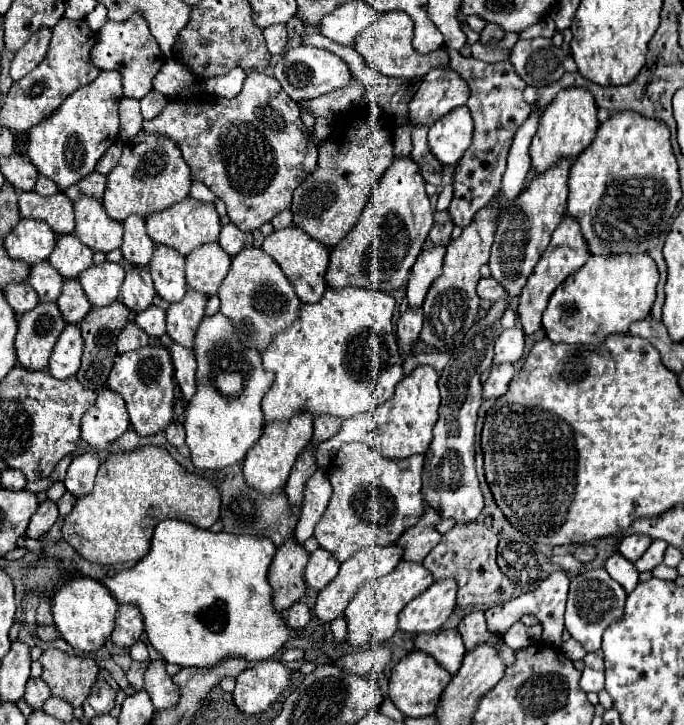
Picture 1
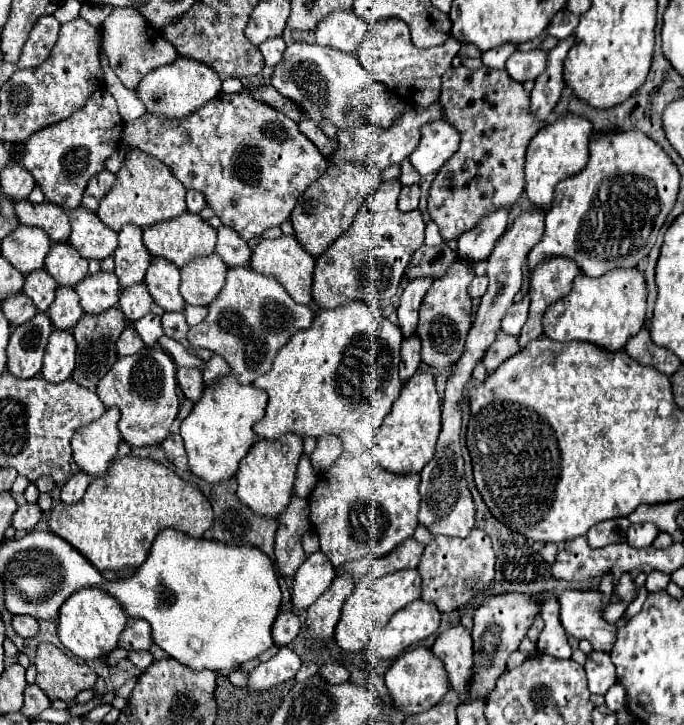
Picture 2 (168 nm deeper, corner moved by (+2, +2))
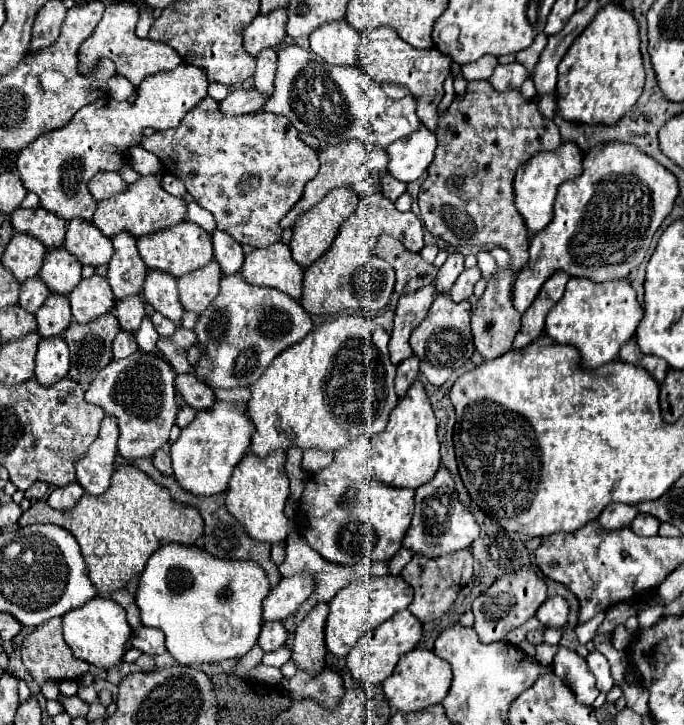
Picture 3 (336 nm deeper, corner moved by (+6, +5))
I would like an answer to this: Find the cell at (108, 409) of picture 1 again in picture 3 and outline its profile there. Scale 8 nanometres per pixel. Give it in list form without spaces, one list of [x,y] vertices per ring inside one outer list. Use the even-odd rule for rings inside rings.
[[[105,416],[95,442],[89,450],[75,462],[77,482],[89,494],[101,494],[109,488],[111,474],[115,470],[115,454],[117,454],[117,420],[113,416]]]

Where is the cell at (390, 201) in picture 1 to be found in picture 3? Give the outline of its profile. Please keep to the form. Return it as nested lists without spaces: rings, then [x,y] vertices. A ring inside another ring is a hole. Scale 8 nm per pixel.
[[[377,192],[359,202],[349,220],[341,224],[331,248],[305,270],[301,306],[309,314],[381,310],[389,302],[395,284],[393,268],[385,266],[383,258],[375,256],[375,246],[381,234],[391,234],[405,246],[405,250],[411,252],[421,252],[421,248],[425,246],[421,220],[415,214],[401,214],[387,196]]]

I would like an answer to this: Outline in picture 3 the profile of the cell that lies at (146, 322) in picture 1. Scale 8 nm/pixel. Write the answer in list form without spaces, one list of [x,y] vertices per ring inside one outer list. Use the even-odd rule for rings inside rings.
[[[149,316],[143,318],[139,330],[135,332],[135,338],[137,338],[137,344],[139,344],[141,350],[145,350],[145,352],[153,352],[153,350],[155,350],[155,344],[157,344],[157,340],[159,340],[159,334],[157,334],[157,330],[153,328],[153,322],[151,322]]]

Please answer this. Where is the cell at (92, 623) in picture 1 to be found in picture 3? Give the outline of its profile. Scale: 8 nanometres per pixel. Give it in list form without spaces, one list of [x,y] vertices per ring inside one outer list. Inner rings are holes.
[[[95,596],[81,608],[73,608],[67,614],[63,614],[61,620],[63,620],[63,636],[69,648],[73,650],[73,656],[105,670],[121,662],[125,654],[125,644],[131,636],[131,626],[127,624],[125,610],[115,600]]]

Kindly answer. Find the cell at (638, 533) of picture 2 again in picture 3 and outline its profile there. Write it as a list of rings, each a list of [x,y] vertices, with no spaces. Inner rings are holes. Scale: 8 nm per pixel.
[[[637,514],[637,518],[631,522],[629,526],[637,536],[657,536],[659,530],[659,522],[653,516],[647,514]]]

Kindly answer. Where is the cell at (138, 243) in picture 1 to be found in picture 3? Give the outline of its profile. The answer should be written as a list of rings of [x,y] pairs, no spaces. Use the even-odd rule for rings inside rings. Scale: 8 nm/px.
[[[119,232],[113,236],[113,258],[109,262],[109,284],[117,300],[127,298],[131,294],[139,294],[143,290],[143,280],[147,274],[147,266],[139,256],[133,234]]]

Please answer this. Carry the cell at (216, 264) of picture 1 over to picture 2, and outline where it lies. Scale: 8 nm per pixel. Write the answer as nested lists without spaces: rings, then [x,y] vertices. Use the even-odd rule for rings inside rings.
[[[215,253],[193,259],[181,269],[181,295],[189,305],[211,305],[223,283],[225,263]]]

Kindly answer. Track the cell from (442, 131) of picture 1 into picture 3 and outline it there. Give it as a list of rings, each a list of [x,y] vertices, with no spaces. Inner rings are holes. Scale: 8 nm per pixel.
[[[419,124],[413,134],[399,138],[385,150],[389,152],[389,174],[401,182],[413,182],[421,178],[435,160],[437,136],[433,130]]]

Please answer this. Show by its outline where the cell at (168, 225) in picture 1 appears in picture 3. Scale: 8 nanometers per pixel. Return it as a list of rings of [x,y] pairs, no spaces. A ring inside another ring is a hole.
[[[183,220],[173,228],[165,228],[165,230],[141,236],[141,240],[137,238],[137,248],[149,270],[165,270],[175,278],[205,266],[213,258],[211,234],[205,232],[199,224],[193,224],[189,220]]]

